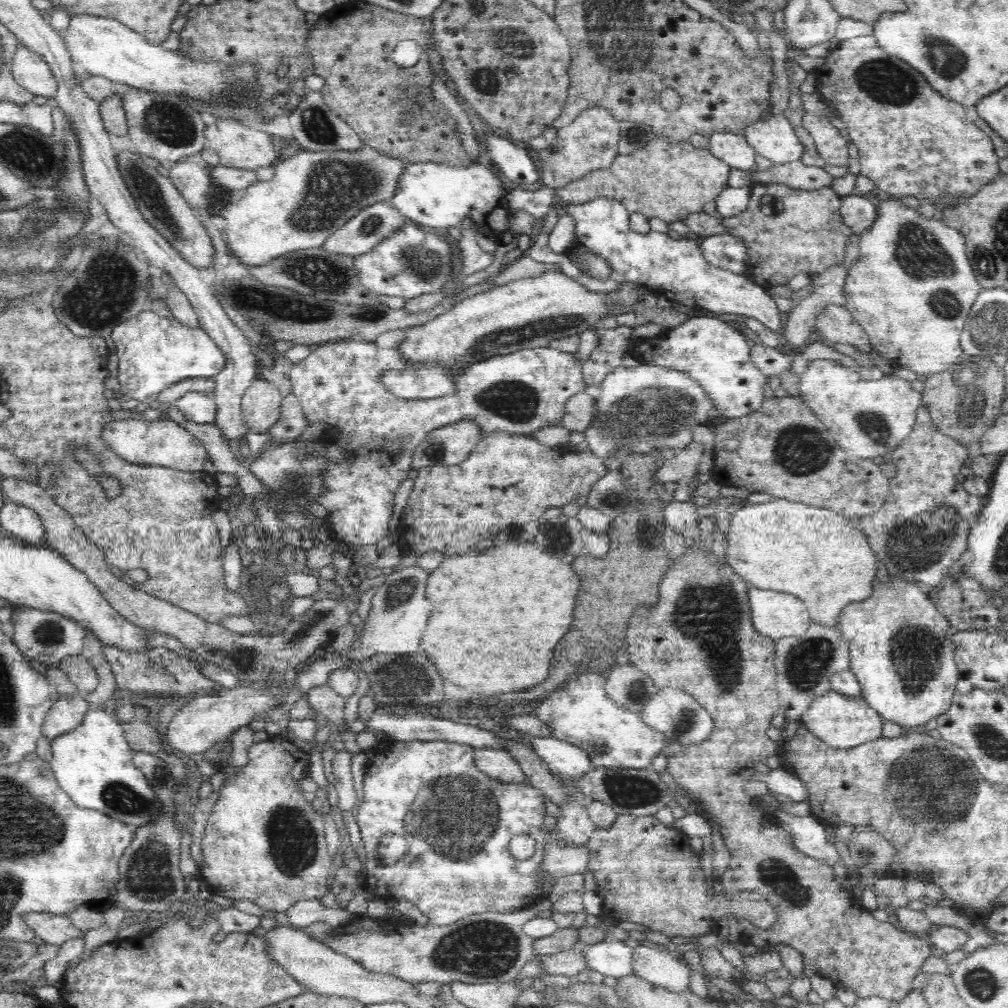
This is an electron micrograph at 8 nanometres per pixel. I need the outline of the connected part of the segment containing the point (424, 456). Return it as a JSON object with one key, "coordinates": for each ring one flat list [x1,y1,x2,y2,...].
{"coordinates":[[460,420,428,432,427,438,412,452,412,468,437,464,454,466,466,460,484,437,482,429,471,420]]}

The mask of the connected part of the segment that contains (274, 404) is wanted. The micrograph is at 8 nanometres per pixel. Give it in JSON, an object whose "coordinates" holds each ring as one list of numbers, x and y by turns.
{"coordinates":[[256,378,241,398,242,418,251,432,264,434,278,425,283,403,279,387,273,382]]}

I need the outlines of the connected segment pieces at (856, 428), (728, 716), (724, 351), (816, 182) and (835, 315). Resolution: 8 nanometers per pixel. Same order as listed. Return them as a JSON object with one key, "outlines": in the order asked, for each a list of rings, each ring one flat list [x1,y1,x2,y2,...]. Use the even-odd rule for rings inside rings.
{"outlines":[[[809,360,806,370,795,381,799,396,805,400,807,406,820,420,828,426,832,436,838,440,840,448,849,452,851,457,872,459,891,453,912,433,914,423,917,422,917,410,920,408,921,393,910,387,910,381,888,375,879,380,864,380,859,372,852,372,849,368,833,360]],[[690,540,686,541,686,551,685,555,675,560,668,569,668,572,663,576,663,579,659,583,659,594,656,604,653,604,650,607,650,610,638,610,634,609,634,614,630,617,626,629,626,637,624,638,624,649,630,655,630,664,636,666,641,672,644,672,647,676,650,676,650,679,654,684,659,688,678,688,685,690,687,693,690,693,698,704,702,706,710,714,710,717,713,718,714,728,713,732,709,734,709,737,700,744,693,745,682,745,681,750,674,754,674,756,668,757,668,774,672,776,674,782,678,785,678,788,688,792,688,794,694,794,699,798,699,801,694,801,692,803,693,809,699,808,701,812,708,812,713,816,713,818,718,818,718,821,714,821,713,824,719,824,721,828,719,833,723,837,724,844,726,848,730,850,730,864,726,871,721,875,721,883,723,885,722,892,728,895,736,895,737,892,742,891,754,891,763,896,773,907,776,912,776,922,770,926,770,928,765,928,762,930,762,936,756,934,756,936,748,936,750,940,747,942,756,945,756,947,765,950,765,952,774,951,774,948,778,944,789,944,801,955,801,958,806,964,812,964,816,968,819,976,824,978,829,978,836,989,843,988,845,990,853,990,856,992,858,998,868,998,868,997,882,997,892,1001,902,1000,910,991,912,991,912,980,919,973,920,967,926,962,926,959,930,958,935,952,932,944,928,941,927,937,918,936,917,934,909,933,908,931,901,931,889,924,889,922,878,922,875,920,873,915,866,911,866,918,864,914,860,912,860,904,850,904,852,902,852,895,854,893,848,889,846,892,840,890,838,882,829,882,828,886,824,888,820,878,824,878,824,874,818,874,822,872,823,862,816,862,815,858,806,858,806,855,798,849,796,845,792,843,792,838,790,838,790,833,784,831,778,823,774,823,774,811,764,809,764,806,758,802,758,799,752,800,743,789,746,788,747,783,755,776,756,771,754,768,754,760,764,761,766,763,767,757,774,754,778,751,778,745,775,742,775,739,766,731,767,728,770,728,771,718,774,718,778,712,780,712,779,707,779,694,775,690,775,677,777,676,777,671,775,670,775,642,770,638,763,636,760,632,757,632,752,624,751,619,751,610,749,605,749,598,747,597,747,592,750,587,750,584,746,582,740,575,736,575,735,571,728,565,722,565,718,562,717,557,713,554,712,549,711,553,708,554,700,542,695,544,693,548,689,547],[815,890,823,890,823,898,818,900,812,900,815,895],[846,910,852,912,856,910,856,914,852,918,845,916],[862,932,864,934,864,942,866,942,866,950,848,950,848,946,856,946,858,942,862,942],[844,936,848,936,848,946,844,950,840,950,838,946,844,942]],[[690,317,673,329,654,337,631,339,629,355,642,364,673,368,690,376,713,402,716,413,733,419,757,411,764,397,768,376,750,360,749,339,735,328,730,328,718,317]],[[801,160,787,164,772,164,765,172,752,171,754,184,770,185,784,184,797,190,819,190,831,187,833,177,822,167,804,165]],[[828,304,820,311,815,320,814,337,819,340,851,344,856,348,856,352,872,354,866,331,854,320,845,306]]]}

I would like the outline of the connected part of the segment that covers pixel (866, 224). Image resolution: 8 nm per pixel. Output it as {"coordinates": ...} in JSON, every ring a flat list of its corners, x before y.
{"coordinates":[[863,195,842,197,839,213,844,225,850,227,854,235,869,230,878,218,877,207]]}

